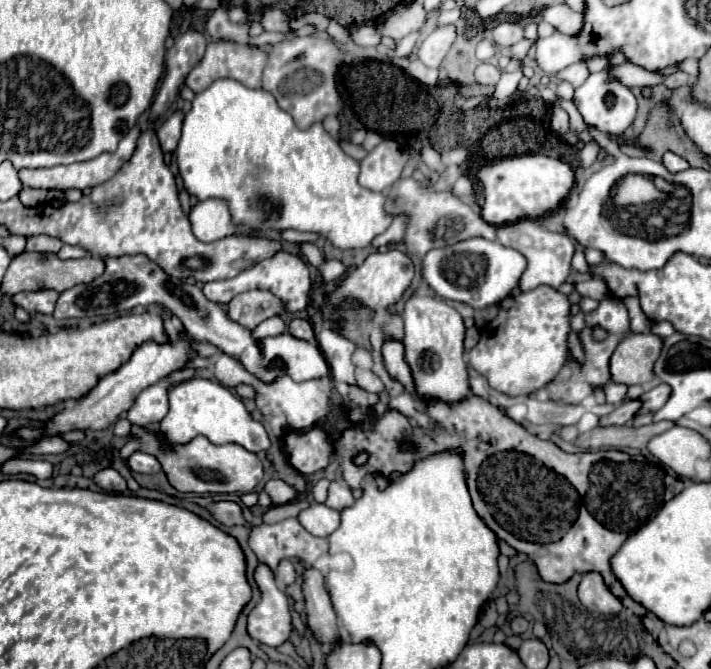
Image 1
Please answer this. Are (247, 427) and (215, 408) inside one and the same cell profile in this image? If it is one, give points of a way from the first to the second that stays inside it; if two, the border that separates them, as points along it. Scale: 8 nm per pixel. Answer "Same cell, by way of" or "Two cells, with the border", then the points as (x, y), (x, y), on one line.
Same cell, by way of (237, 428)

